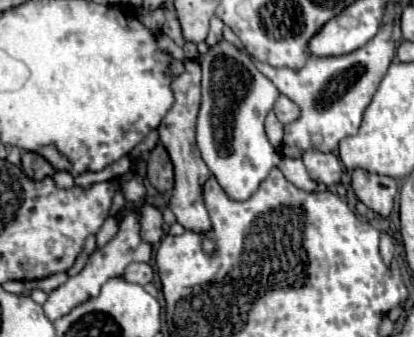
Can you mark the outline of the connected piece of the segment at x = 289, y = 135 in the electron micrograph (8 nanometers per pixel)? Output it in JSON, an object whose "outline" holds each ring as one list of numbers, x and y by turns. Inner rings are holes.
{"outline":[[386,18,380,32,362,48,346,56,310,56,306,66,298,72,290,68,274,68,270,64,254,60,256,68,266,78,270,78,274,86,302,110,296,122,284,126,284,140,280,152,292,158,300,158,310,148,334,152,342,138,356,134,362,122,362,114,372,102,378,84,382,82,394,54,396,46,392,40,392,18]]}

